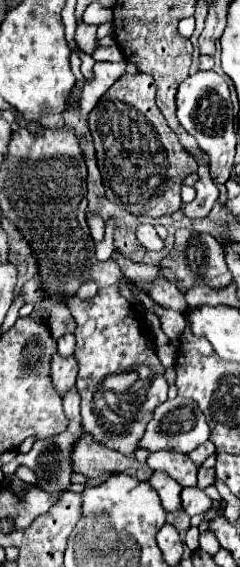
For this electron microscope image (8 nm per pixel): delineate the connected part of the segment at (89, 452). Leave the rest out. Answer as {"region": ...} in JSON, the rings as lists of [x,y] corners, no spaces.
{"region":[[[82,431],[82,439],[74,443],[74,455],[70,455],[70,465],[74,465],[74,473],[82,473],[88,481],[100,481],[102,477],[122,471],[134,475],[140,481],[148,481],[152,469],[146,463],[140,463],[134,453],[122,455],[118,451],[110,451],[92,439],[88,431]]]}

